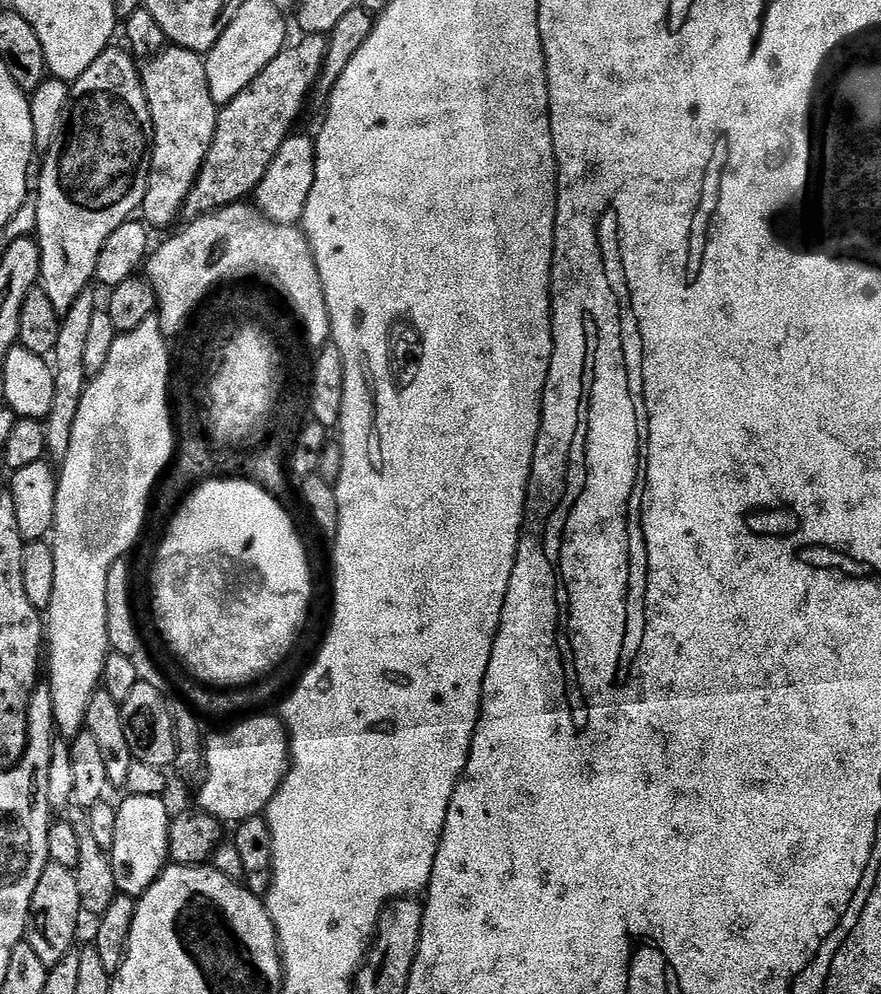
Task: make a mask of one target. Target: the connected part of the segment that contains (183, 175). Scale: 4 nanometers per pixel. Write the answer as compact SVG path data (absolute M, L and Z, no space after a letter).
M169 46L157 56L151 57L145 64L148 65L143 65L142 79L152 115L152 161L142 205L142 220L152 230L168 227L171 229L176 216L178 220L184 211L184 203L206 162L206 154L210 154L210 146L214 142L218 106L210 94L205 57L201 53Z

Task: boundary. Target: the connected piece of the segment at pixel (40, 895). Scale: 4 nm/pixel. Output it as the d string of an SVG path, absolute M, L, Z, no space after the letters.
M50 862L42 874L42 882L38 882L38 890L34 890L32 922L28 925L26 937L27 944L34 946L34 954L38 954L39 960L50 970L57 968L67 956L73 955L77 947L76 931L80 928L80 918L82 911L75 871Z

